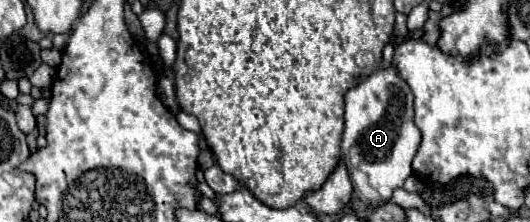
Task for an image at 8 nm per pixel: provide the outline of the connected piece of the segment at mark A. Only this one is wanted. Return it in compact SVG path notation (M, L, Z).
M394 65L374 71L344 97L346 127L342 135L342 161L350 175L366 175L368 185L376 189L378 201L370 201L370 205L386 203L392 197L392 191L402 187L412 175L412 159L420 145L420 129L414 125L412 99L410 87L398 77Z

